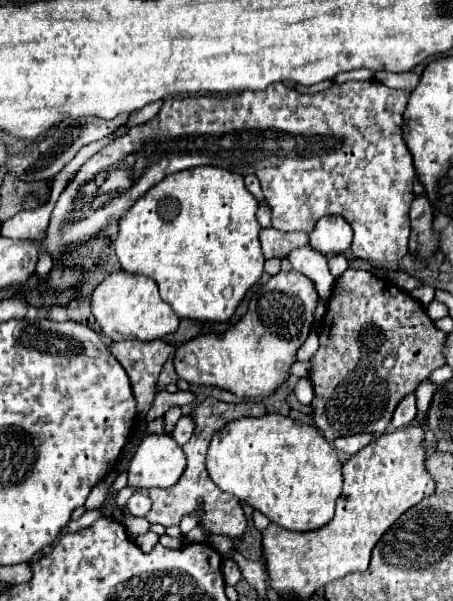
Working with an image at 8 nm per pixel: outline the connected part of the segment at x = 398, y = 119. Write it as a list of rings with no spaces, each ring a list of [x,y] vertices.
[[[365,80],[365,82],[345,82],[345,84],[333,84],[329,90],[325,92],[317,92],[317,94],[301,94],[295,88],[289,88],[287,84],[271,84],[267,90],[261,92],[239,92],[233,96],[215,96],[215,94],[205,94],[205,96],[191,96],[191,98],[169,98],[163,102],[159,114],[141,124],[135,126],[131,130],[127,130],[123,136],[115,138],[111,144],[107,144],[105,148],[101,148],[97,154],[93,154],[77,172],[77,176],[73,178],[71,184],[67,184],[67,188],[61,192],[49,228],[47,228],[47,240],[45,240],[45,248],[57,258],[61,256],[61,252],[69,246],[75,246],[79,242],[89,240],[91,236],[95,236],[101,228],[105,228],[111,222],[117,222],[125,216],[125,212],[133,206],[133,202],[137,198],[141,198],[151,186],[155,186],[157,182],[161,182],[165,176],[187,170],[187,168],[195,168],[195,166],[219,166],[225,168],[229,172],[237,172],[237,174],[255,174],[261,182],[265,200],[271,208],[271,218],[273,218],[273,228],[283,230],[283,232],[311,232],[317,224],[317,220],[321,216],[327,214],[339,214],[343,218],[347,218],[347,222],[351,224],[355,238],[353,238],[353,254],[357,258],[375,262],[375,266],[385,266],[391,262],[399,262],[405,254],[407,254],[407,240],[409,240],[409,208],[411,202],[415,198],[413,194],[413,178],[415,178],[415,170],[413,170],[413,158],[409,154],[409,148],[405,146],[403,140],[403,112],[407,106],[407,94],[403,90],[391,90],[383,84],[379,84],[377,80]]]

